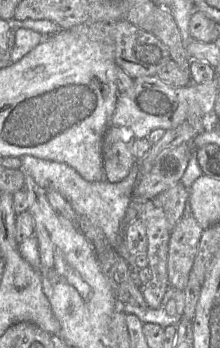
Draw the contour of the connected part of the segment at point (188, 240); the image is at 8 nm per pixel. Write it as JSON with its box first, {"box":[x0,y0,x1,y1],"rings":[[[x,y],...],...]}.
{"box":[168,215,203,290],"rings":[[[193,215],[183,216],[174,227],[168,248],[170,287],[179,290],[186,287],[203,231]]]}

